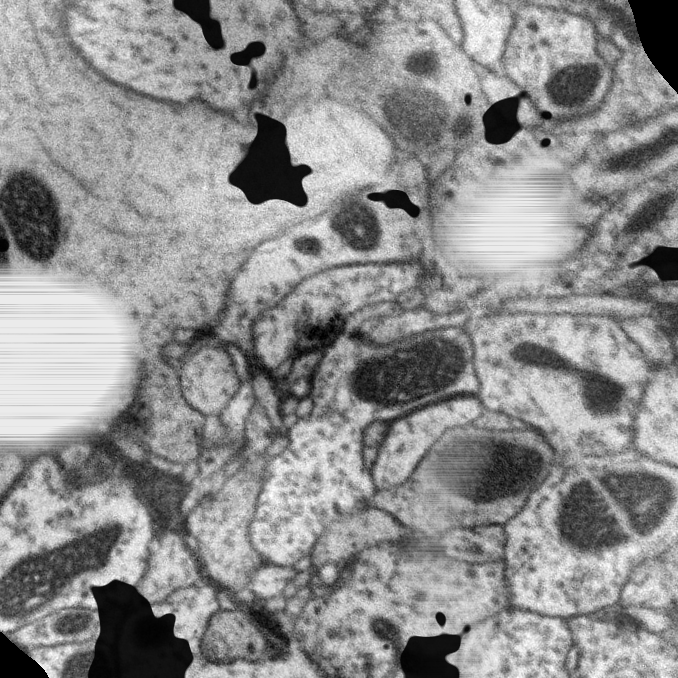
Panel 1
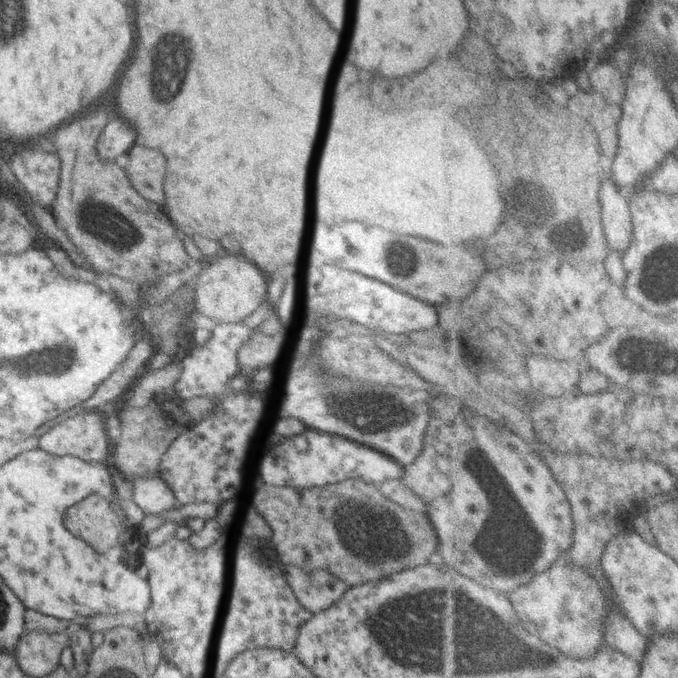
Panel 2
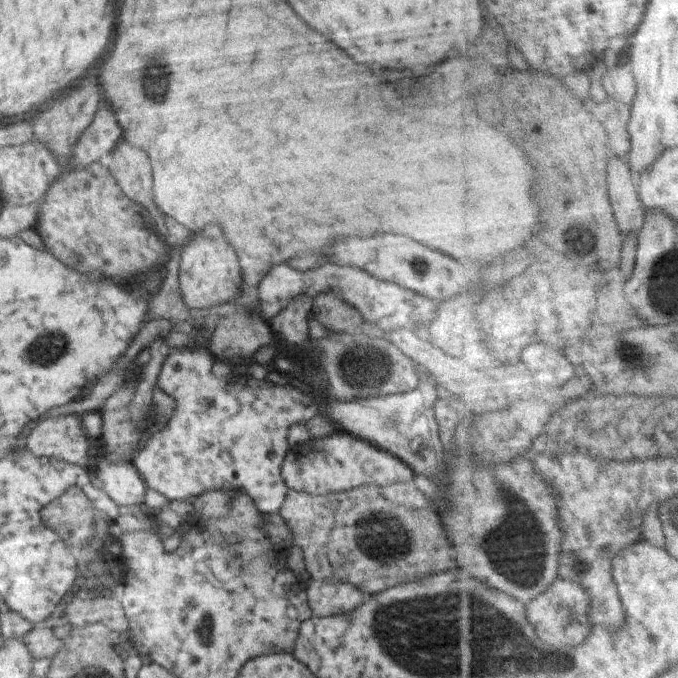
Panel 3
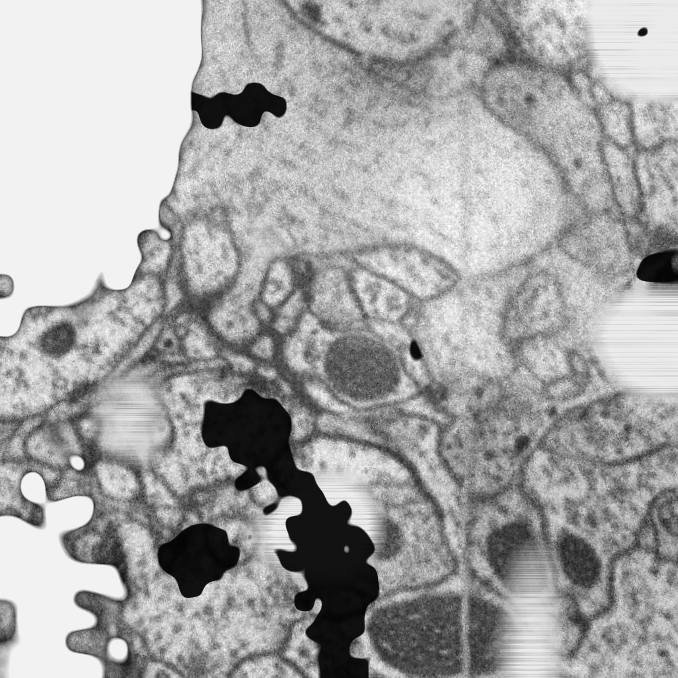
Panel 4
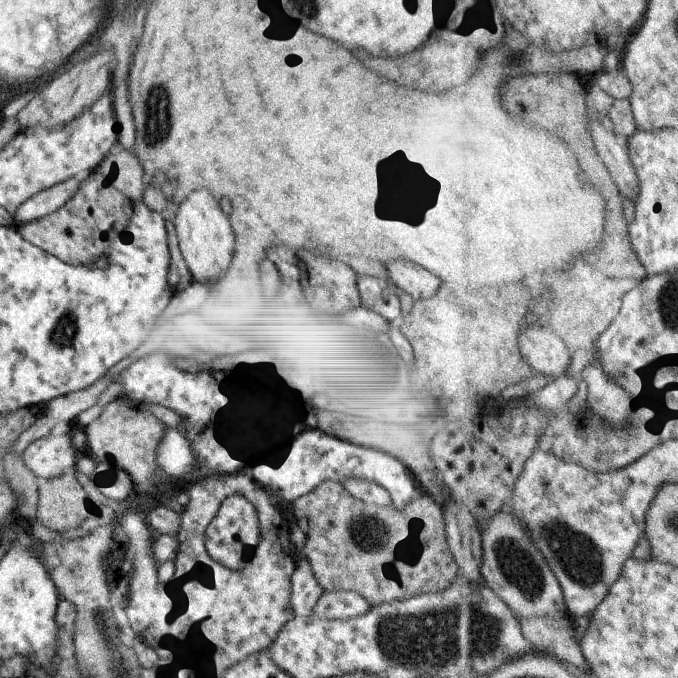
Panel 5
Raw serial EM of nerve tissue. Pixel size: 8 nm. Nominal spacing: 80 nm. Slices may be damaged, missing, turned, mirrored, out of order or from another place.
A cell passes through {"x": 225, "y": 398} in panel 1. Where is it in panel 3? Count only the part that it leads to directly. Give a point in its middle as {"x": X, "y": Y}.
{"x": 209, "y": 273}

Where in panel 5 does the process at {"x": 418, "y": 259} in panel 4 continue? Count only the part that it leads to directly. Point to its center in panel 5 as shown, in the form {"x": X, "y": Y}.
{"x": 419, "y": 284}

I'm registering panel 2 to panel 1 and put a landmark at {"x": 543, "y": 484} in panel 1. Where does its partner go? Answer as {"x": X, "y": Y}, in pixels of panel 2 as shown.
{"x": 405, "y": 572}

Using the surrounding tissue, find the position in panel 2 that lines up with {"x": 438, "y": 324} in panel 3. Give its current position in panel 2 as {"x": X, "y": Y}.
{"x": 424, "y": 321}

